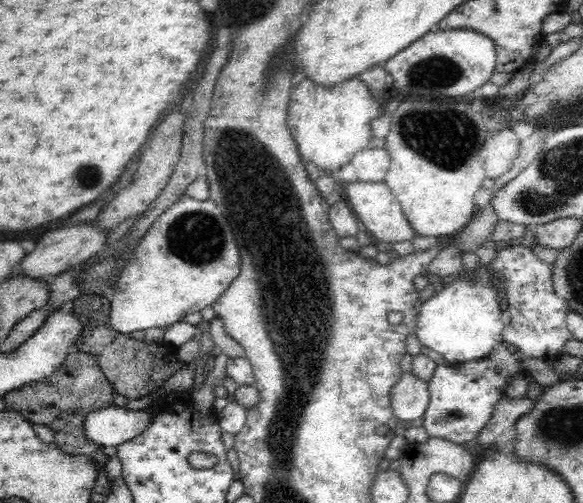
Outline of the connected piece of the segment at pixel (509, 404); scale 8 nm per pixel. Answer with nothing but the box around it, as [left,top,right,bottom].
[476,396,533,447]

